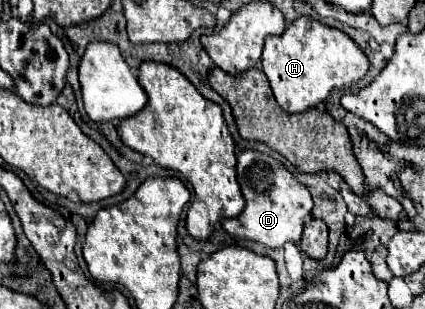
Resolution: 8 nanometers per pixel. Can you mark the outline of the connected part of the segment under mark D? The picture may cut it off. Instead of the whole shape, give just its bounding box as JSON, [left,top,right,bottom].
[223,149,313,247]

